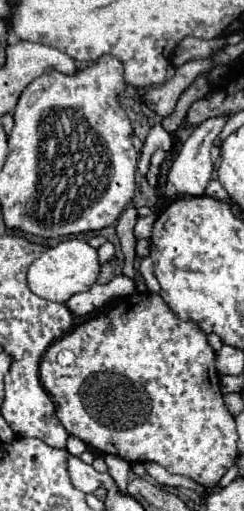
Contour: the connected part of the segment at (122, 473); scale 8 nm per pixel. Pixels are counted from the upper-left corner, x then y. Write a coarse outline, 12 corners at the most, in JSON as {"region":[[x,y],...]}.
{"region":[[112,454],[102,456],[118,492],[126,494],[130,464]]}

